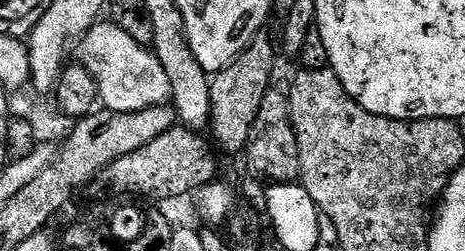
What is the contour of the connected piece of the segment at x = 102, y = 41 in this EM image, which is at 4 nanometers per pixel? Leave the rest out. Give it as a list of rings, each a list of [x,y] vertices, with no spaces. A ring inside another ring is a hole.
[[[96,22],[77,45],[77,60],[97,82],[102,107],[109,112],[136,112],[166,105],[171,99],[165,66],[146,44],[139,44],[125,30],[110,22]]]

